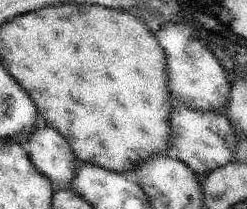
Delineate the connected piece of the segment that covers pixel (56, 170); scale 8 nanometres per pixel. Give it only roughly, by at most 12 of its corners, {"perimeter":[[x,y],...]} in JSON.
{"perimeter":[[44,125],[25,143],[32,165],[70,189],[79,162],[64,137]]}

